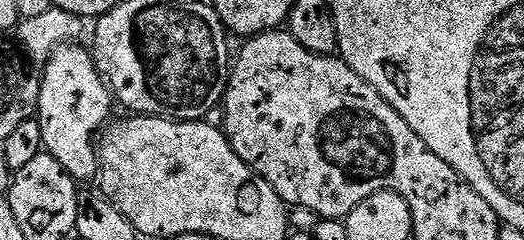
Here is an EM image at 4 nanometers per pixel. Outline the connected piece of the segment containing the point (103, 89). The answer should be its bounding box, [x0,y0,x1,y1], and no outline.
[36,44,116,184]

